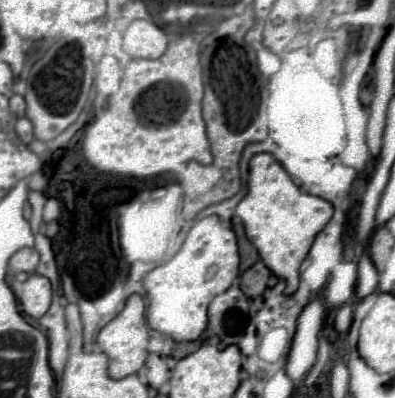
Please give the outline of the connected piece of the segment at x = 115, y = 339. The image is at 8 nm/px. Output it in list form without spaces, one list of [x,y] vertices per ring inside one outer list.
[[[133,294],[127,300],[125,308],[97,334],[97,344],[109,358],[111,378],[125,378],[129,374],[139,372],[147,360],[147,342],[149,342],[149,332],[145,324],[145,302],[139,294]]]

